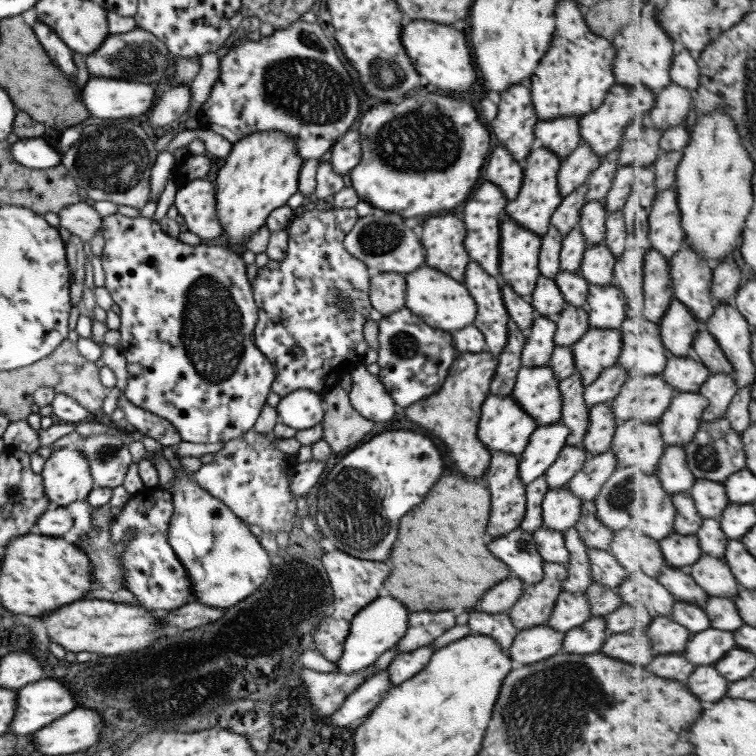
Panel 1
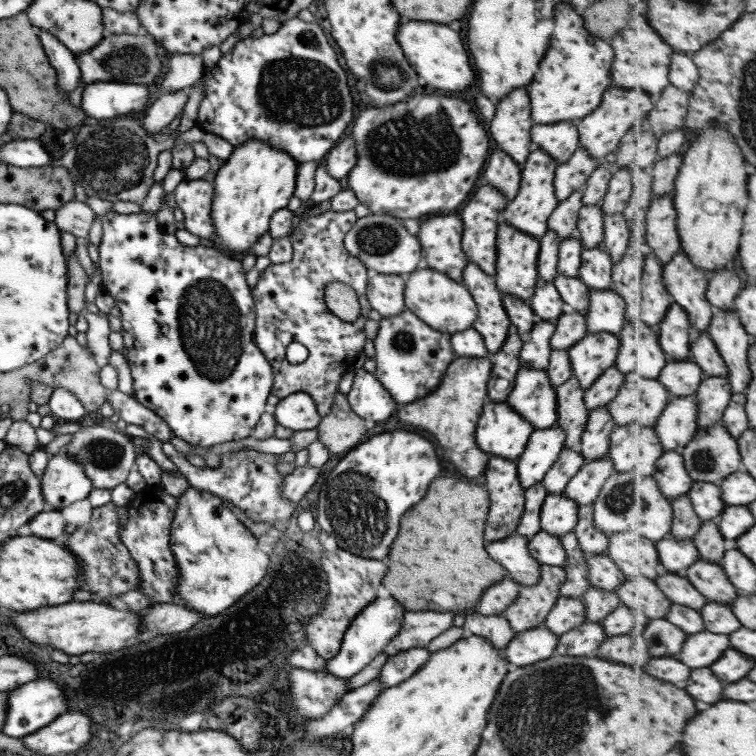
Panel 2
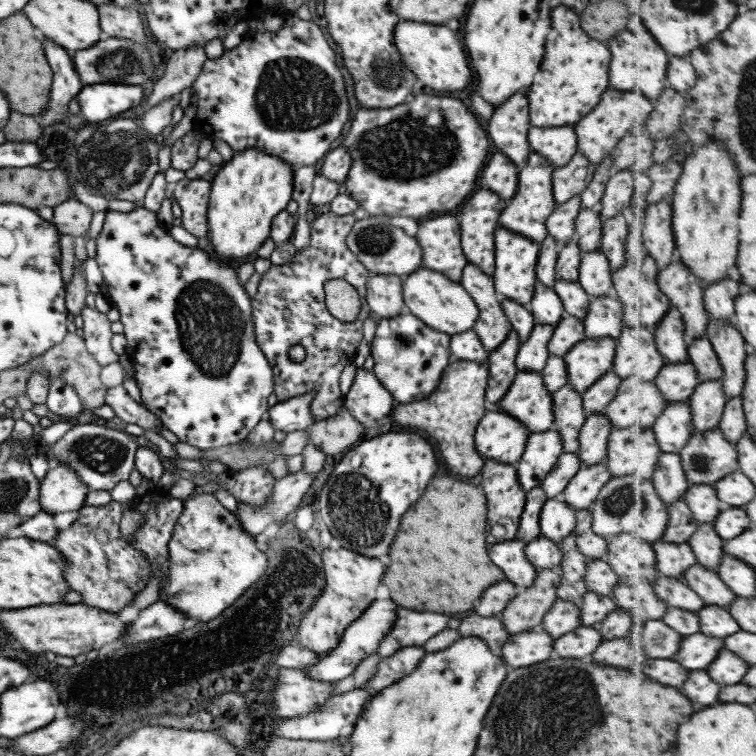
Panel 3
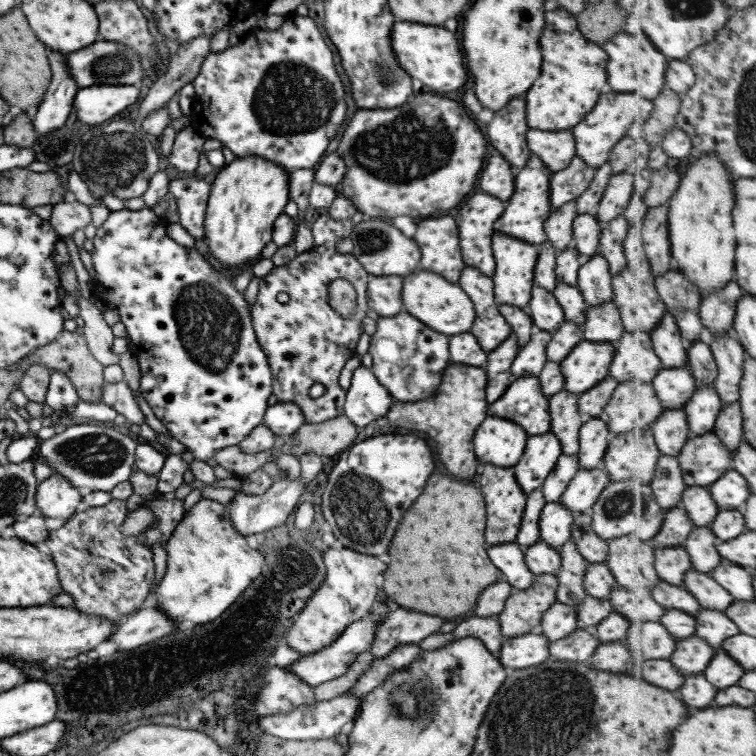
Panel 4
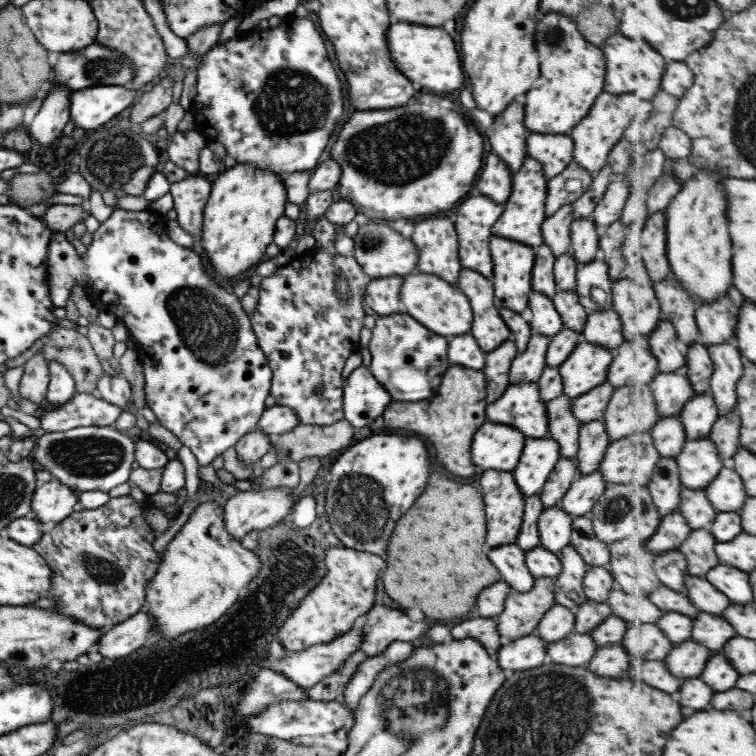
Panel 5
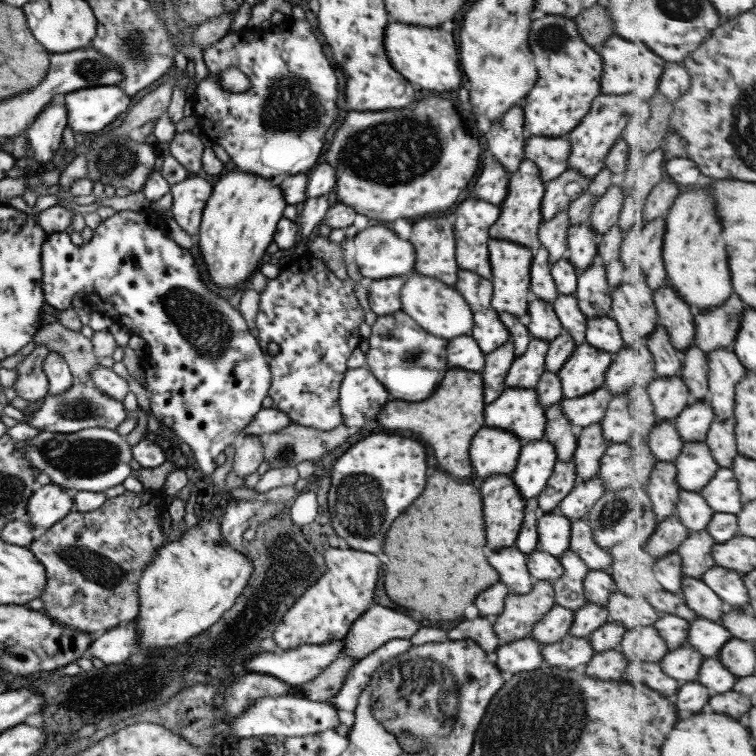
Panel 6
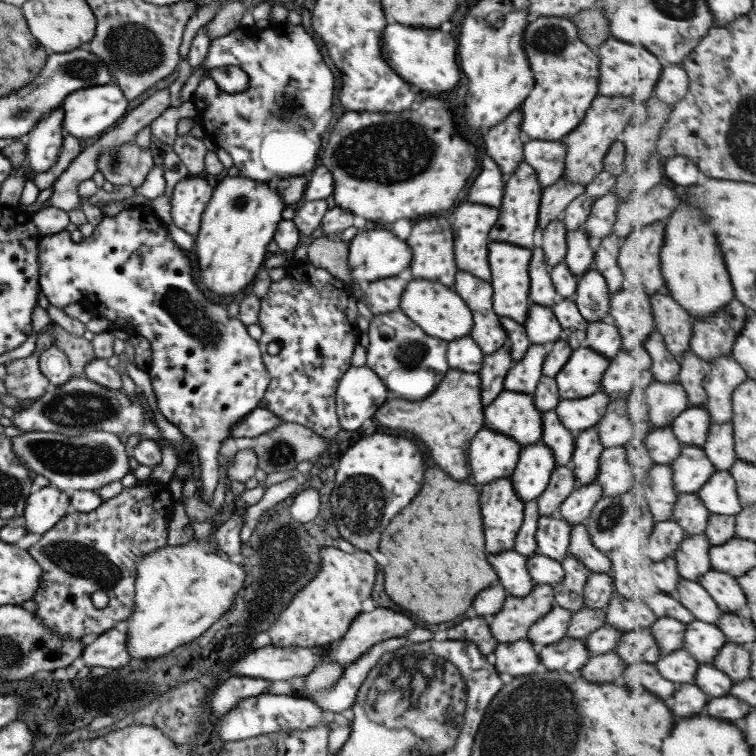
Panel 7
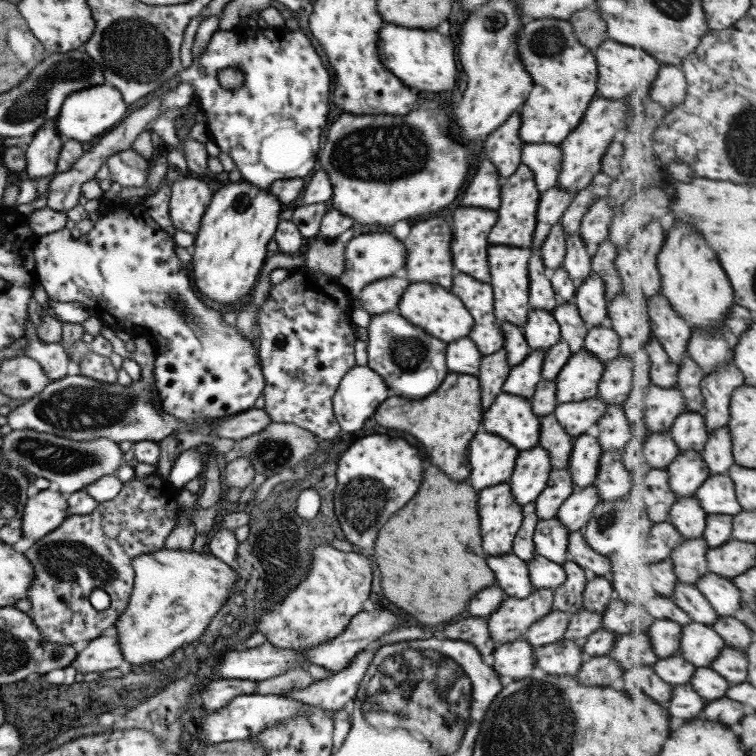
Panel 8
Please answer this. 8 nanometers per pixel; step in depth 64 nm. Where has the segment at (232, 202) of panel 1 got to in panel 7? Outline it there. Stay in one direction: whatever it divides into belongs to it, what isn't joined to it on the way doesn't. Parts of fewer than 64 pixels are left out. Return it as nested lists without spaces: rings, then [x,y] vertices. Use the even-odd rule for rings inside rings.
[[[236,175],[224,176],[212,189],[200,216],[194,239],[199,278],[205,288],[219,296],[244,291],[264,264],[266,246],[272,241],[285,205],[271,184]]]

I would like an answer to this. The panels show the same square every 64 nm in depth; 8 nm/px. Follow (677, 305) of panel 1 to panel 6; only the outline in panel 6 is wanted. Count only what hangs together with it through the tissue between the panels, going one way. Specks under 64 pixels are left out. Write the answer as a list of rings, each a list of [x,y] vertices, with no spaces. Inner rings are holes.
[[[660,323],[648,340],[659,377],[679,375],[684,368],[683,353],[675,348],[669,329]]]

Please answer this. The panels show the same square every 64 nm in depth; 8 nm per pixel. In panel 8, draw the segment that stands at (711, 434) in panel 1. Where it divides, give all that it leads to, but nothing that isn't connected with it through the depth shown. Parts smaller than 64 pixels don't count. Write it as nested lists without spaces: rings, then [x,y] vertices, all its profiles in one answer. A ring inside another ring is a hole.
[[[682,450],[667,470],[671,490],[678,498],[696,497],[702,484],[712,476],[703,453],[696,450]]]

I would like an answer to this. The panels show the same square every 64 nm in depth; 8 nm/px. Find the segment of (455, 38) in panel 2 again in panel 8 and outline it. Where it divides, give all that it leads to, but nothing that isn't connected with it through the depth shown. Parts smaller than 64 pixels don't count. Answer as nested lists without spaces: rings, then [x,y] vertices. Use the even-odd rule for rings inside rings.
[[[385,24],[379,30],[377,54],[381,56],[383,66],[389,72],[393,72],[407,88],[441,92],[441,90],[449,90],[455,84],[455,78],[457,78],[455,48],[453,48],[453,42],[449,40],[449,36],[443,36],[439,32]]]

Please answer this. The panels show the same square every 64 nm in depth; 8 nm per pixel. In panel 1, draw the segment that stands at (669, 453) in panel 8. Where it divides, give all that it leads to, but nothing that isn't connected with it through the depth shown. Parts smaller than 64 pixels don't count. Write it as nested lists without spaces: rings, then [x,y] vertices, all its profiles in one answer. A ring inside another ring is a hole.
[[[699,391],[675,395],[671,406],[658,422],[667,446],[685,446],[695,438],[709,399]]]

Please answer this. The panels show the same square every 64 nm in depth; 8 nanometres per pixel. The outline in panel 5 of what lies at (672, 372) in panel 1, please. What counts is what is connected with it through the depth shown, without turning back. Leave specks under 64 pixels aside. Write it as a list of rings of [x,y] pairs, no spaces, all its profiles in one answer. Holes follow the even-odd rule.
[[[687,370],[660,372],[649,385],[656,400],[659,417],[681,414],[685,404],[696,395]]]

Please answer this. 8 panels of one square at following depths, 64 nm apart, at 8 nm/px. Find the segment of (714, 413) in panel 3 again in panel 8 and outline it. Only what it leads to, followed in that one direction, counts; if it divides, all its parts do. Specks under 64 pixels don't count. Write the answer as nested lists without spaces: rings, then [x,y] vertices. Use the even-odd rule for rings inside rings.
[[[686,410],[673,423],[670,430],[681,450],[696,450],[703,452],[710,432],[702,411]]]

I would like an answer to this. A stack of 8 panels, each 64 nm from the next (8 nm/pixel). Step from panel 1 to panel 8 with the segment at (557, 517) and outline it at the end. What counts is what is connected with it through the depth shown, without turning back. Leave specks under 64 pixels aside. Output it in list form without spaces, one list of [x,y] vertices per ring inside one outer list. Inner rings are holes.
[[[556,517],[538,519],[532,541],[535,554],[558,565],[568,560],[568,532]]]

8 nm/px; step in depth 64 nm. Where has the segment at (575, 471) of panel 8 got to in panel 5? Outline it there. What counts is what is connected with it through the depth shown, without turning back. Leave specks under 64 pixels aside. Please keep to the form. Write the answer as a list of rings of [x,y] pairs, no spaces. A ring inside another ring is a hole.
[[[601,420],[580,425],[578,449],[574,456],[577,459],[578,473],[591,474],[598,470],[608,441],[609,436],[606,434]]]

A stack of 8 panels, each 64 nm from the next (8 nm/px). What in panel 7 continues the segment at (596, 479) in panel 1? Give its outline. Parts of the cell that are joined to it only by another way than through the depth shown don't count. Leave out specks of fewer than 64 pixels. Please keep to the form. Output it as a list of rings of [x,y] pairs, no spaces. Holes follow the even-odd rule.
[[[595,482],[577,485],[558,506],[556,515],[568,522],[570,527],[579,523],[584,524],[593,505],[602,497],[601,487]]]

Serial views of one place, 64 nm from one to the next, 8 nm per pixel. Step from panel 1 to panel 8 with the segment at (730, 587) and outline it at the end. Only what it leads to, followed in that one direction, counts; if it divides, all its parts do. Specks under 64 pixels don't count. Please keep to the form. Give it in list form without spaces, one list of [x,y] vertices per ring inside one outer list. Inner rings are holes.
[[[679,582],[674,590],[674,602],[685,609],[693,621],[713,626],[720,614],[707,599],[696,584]]]

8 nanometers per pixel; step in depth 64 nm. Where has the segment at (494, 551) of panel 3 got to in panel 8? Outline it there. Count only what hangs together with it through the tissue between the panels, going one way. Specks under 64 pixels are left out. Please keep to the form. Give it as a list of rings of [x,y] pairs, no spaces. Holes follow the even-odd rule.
[[[513,553],[487,556],[487,566],[493,570],[499,588],[507,596],[523,599],[532,591],[526,562]]]

